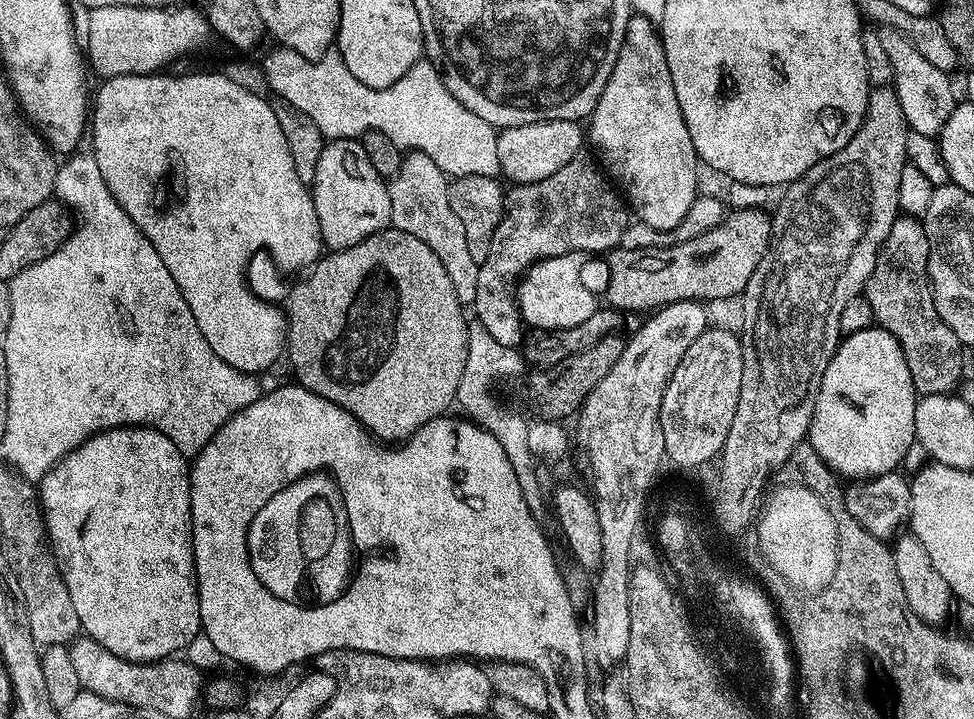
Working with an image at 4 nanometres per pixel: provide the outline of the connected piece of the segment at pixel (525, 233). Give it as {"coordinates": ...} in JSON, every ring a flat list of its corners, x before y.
{"coordinates":[[580,151,550,178,511,189,513,192,510,192,505,216,495,228,494,238,491,239,490,254,486,262,480,265,477,293,472,305,472,310,476,312,475,319,484,324,490,335,506,347,519,347,525,339,526,330,515,287,511,287,509,282,517,283,533,264,546,258,574,252,586,254,594,248,602,254,615,249,623,241,624,232,630,223,627,205,595,157,592,158,587,152]]}

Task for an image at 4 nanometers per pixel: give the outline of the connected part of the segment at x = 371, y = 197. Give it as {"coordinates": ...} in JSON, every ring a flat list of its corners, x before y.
{"coordinates":[[359,139,328,140,325,143,310,191,325,249,341,252,344,248,358,246,358,242,391,225,388,184,385,177,374,170,370,158,366,158,366,150]]}

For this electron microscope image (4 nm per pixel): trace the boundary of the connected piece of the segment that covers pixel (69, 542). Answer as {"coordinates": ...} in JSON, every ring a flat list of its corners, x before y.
{"coordinates":[[125,426,123,428,108,428,97,432,82,446,78,446,70,454,62,457,51,470,44,475,38,484,40,507,44,513,44,526,48,530,48,538,52,552,56,556,56,565,60,568,62,578,66,582,66,590,70,590,70,602,74,602,74,610,78,610,78,622,83,635,94,642,106,646,110,654,118,654,123,660,135,660,138,664,159,662,183,653,189,642,201,635,200,599,196,589,196,563,192,553,192,478,190,464,178,446,153,428]]}

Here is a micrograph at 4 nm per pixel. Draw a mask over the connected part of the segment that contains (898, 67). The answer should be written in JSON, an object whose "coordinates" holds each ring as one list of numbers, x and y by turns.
{"coordinates":[[880,28,879,34,886,55,890,58,892,84,909,129,918,134,939,137,958,103,958,96,952,93,952,84,948,81,951,80,949,73,938,70,938,66,930,66,930,62,926,62,926,58,918,54,916,47,901,32,895,32,892,28]]}

